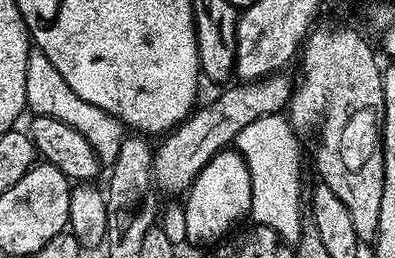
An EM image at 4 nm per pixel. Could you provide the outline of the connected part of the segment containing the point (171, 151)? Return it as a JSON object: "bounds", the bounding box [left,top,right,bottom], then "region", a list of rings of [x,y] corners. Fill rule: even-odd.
{"bounds":[152,71,294,194],"region":[[[284,71],[269,73],[257,81],[229,84],[229,89],[217,101],[204,106],[201,104],[181,125],[171,130],[161,140],[165,141],[155,146],[152,154],[152,179],[155,188],[160,191],[165,189],[168,193],[187,194],[202,167],[206,167],[206,163],[210,163],[213,155],[221,149],[229,148],[235,142],[238,131],[246,127],[246,123],[254,123],[254,119],[262,119],[266,115],[284,113],[294,92],[293,78],[291,81],[286,74]]]}

